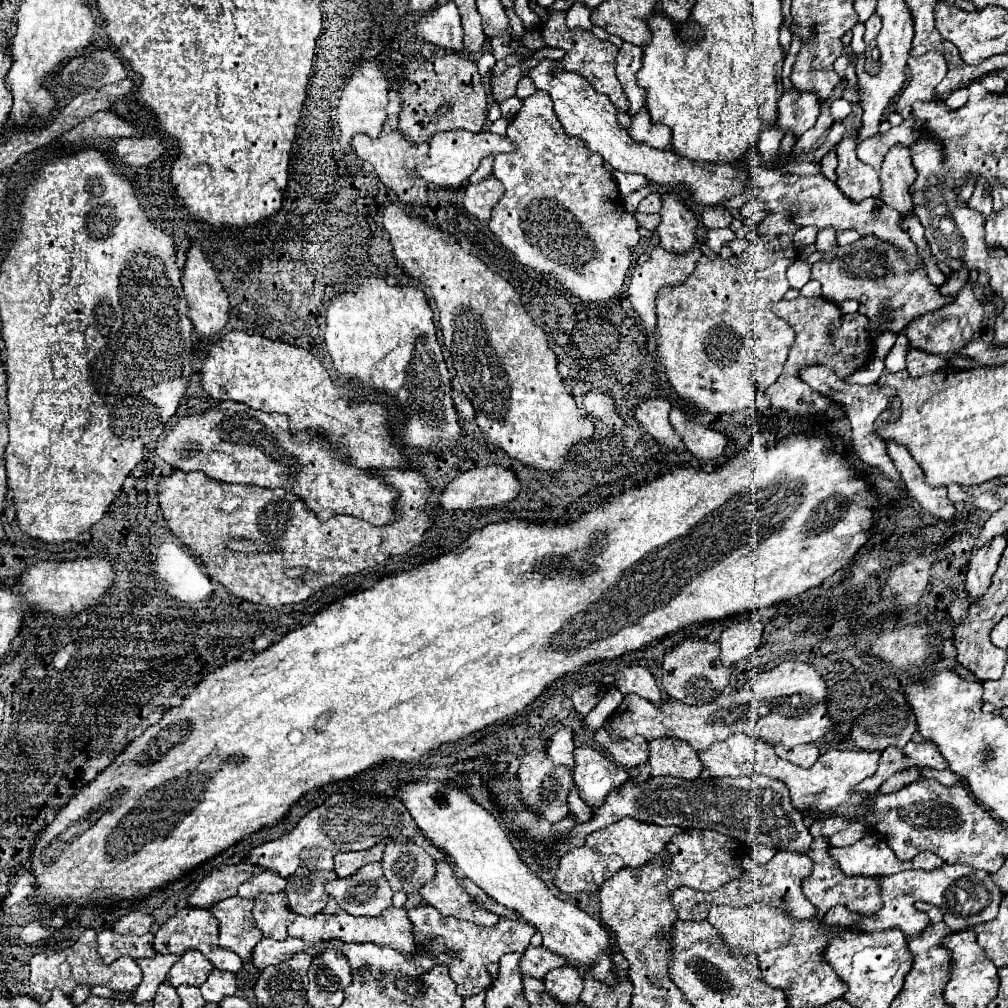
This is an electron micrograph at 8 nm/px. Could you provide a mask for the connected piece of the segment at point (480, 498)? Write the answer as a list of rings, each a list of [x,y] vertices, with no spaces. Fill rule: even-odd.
[[[477,466],[469,472],[463,472],[459,478],[455,478],[447,490],[439,496],[439,504],[445,512],[457,512],[457,510],[471,510],[479,506],[499,506],[509,500],[513,500],[521,490],[521,484],[513,470],[503,466]]]

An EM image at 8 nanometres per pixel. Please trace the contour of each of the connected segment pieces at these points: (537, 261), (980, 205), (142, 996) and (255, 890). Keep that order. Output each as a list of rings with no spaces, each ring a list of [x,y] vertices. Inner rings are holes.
[[[537,90],[533,96],[523,100],[523,110],[515,114],[507,136],[519,148],[509,154],[495,156],[493,174],[505,186],[505,194],[493,208],[493,216],[489,220],[491,232],[507,250],[515,254],[521,264],[543,272],[547,278],[551,278],[555,288],[563,288],[563,292],[579,296],[583,304],[629,304],[625,286],[627,272],[631,268],[633,248],[639,244],[641,234],[633,214],[629,214],[623,206],[615,180],[605,170],[603,158],[589,148],[583,148],[579,140],[565,134],[553,112],[553,102],[543,90]]]
[[[979,178],[979,180],[977,180],[977,186],[975,186],[975,192],[973,192],[973,196],[969,198],[969,206],[971,206],[973,210],[979,210],[985,218],[989,218],[989,214],[993,212],[993,204],[991,204],[991,194],[989,194],[989,190],[985,190],[985,188],[987,188],[987,180]]]
[[[155,954],[151,958],[139,958],[135,960],[142,971],[143,978],[139,988],[137,988],[137,994],[131,998],[135,1004],[139,1002],[145,1002],[145,1000],[153,1000],[155,992],[157,992],[157,986],[161,982],[165,982],[169,970],[173,964],[179,962],[179,954]]]
[[[257,876],[247,884],[247,890],[239,890],[241,898],[255,898],[261,892],[281,892],[283,890],[283,878],[281,876]]]

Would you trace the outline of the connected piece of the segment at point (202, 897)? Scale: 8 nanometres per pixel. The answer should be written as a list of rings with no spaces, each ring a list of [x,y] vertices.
[[[225,866],[223,870],[211,872],[193,892],[189,904],[195,908],[211,908],[215,902],[235,896],[237,886],[249,878],[247,872],[237,870],[237,866]]]

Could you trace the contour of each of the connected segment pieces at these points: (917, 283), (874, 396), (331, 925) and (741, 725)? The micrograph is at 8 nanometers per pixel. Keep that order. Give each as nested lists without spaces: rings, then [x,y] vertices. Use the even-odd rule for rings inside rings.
[[[861,238],[855,244],[839,246],[831,262],[819,260],[813,264],[811,278],[823,284],[823,296],[833,304],[839,306],[845,298],[853,298],[861,304],[861,314],[865,314],[869,320],[883,322],[885,326],[879,328],[891,332],[901,332],[911,320],[951,302],[939,292],[937,286],[929,282],[923,268],[909,272],[907,262],[903,256],[899,256],[899,250],[891,248],[891,244],[883,244],[883,240]]]
[[[823,366],[801,368],[799,370],[799,378],[803,382],[807,382],[813,390],[821,392],[829,400],[833,400],[833,402],[837,402],[837,404],[843,406],[843,410],[845,410],[845,414],[847,414],[847,418],[851,422],[851,428],[853,428],[853,450],[859,454],[859,458],[865,464],[879,468],[891,482],[895,482],[897,488],[899,488],[899,494],[905,494],[903,480],[901,480],[899,472],[895,470],[893,460],[885,452],[885,440],[879,438],[877,432],[875,432],[875,424],[877,424],[879,416],[887,410],[889,402],[893,400],[893,388],[889,388],[889,386],[877,386],[877,384],[869,384],[869,386],[847,384],[845,380],[839,380],[839,376],[835,376],[835,372],[831,372],[831,368],[823,368]]]
[[[329,898],[327,906],[323,908],[323,912],[319,912],[317,916],[305,918],[305,916],[297,916],[295,922],[289,924],[287,934],[291,938],[301,938],[309,944],[317,944],[321,940],[341,940],[341,942],[349,942],[349,944],[377,944],[377,946],[391,946],[403,954],[419,954],[419,952],[427,952],[429,956],[437,956],[441,952],[447,952],[443,940],[439,938],[431,938],[427,940],[423,946],[419,946],[413,938],[413,924],[407,916],[405,908],[385,908],[381,912],[381,916],[377,918],[359,918],[359,916],[351,916],[349,912],[343,912],[343,908],[337,904],[335,898]]]
[[[783,662],[777,668],[755,676],[743,688],[731,690],[731,692],[725,690],[713,702],[701,704],[701,706],[689,706],[689,704],[683,704],[683,702],[679,702],[679,700],[675,700],[671,696],[663,696],[661,704],[651,704],[647,698],[639,698],[635,694],[625,696],[623,702],[619,704],[619,708],[611,714],[611,718],[603,722],[603,728],[607,728],[611,732],[613,740],[629,740],[629,738],[633,738],[637,734],[643,736],[645,740],[673,736],[673,738],[685,740],[697,752],[703,750],[703,748],[707,748],[713,742],[725,740],[727,736],[731,736],[735,732],[757,736],[757,738],[761,738],[763,742],[767,742],[771,746],[793,748],[797,744],[821,740],[823,736],[827,736],[829,732],[833,732],[833,728],[835,728],[837,722],[829,716],[829,712],[827,712],[827,700],[825,698],[827,698],[827,684],[825,684],[825,680],[819,674],[797,674],[795,662]]]

